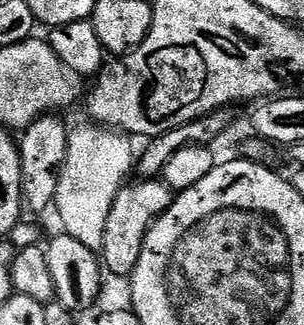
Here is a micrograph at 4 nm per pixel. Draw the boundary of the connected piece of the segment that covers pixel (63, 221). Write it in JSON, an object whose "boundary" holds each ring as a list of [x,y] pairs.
{"boundary":[[[99,124],[90,125],[74,127],[67,135],[67,159],[59,174],[53,206],[59,209],[60,227],[65,233],[81,240],[85,248],[99,252],[103,249],[105,220],[109,220],[113,200],[128,181],[127,173],[136,169],[137,154],[131,151],[128,135]]]}

